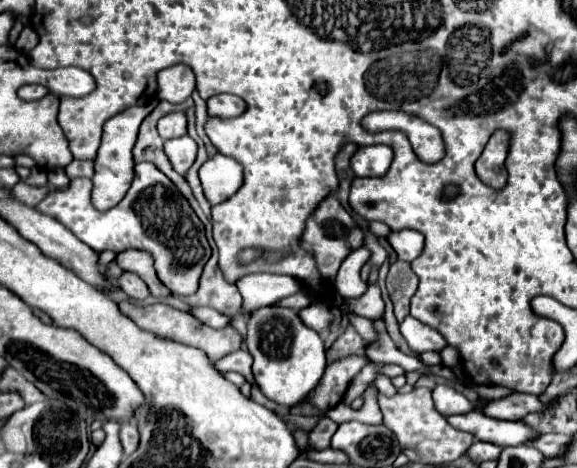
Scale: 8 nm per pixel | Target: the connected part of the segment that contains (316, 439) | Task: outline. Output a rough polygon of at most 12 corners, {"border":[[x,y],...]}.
{"border":[[329,417],[307,433],[309,447],[321,451],[331,445],[337,423]]}

